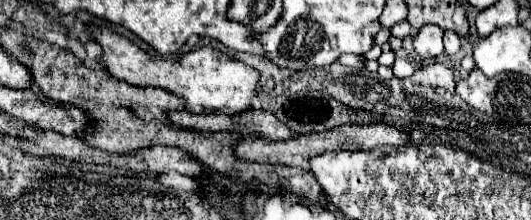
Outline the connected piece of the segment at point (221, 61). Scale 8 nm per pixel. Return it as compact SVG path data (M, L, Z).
M94 28L94 38L104 50L106 70L134 86L158 86L178 98L184 98L186 110L192 114L200 112L220 112L220 114L240 114L252 108L252 96L256 96L260 74L252 66L230 58L228 54L214 50L210 46L198 48L184 54L180 60L164 60L148 54L132 40L110 28Z

